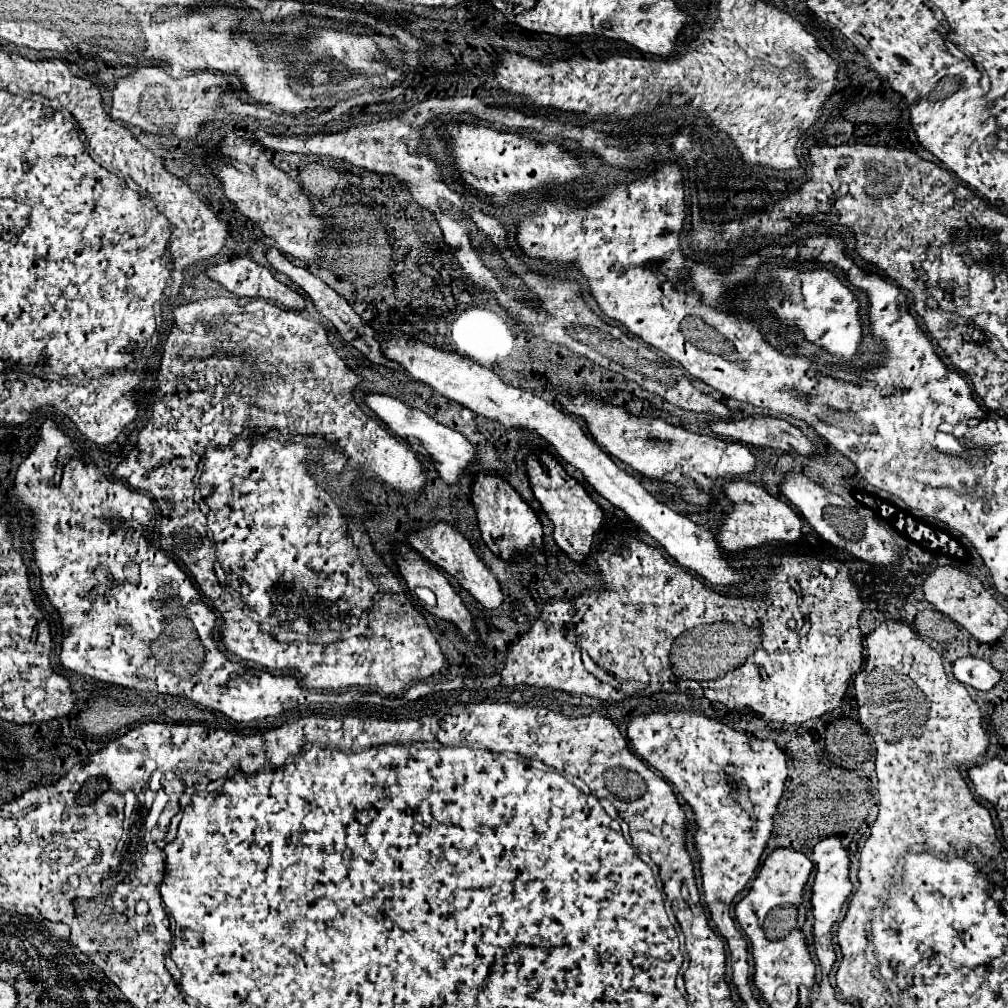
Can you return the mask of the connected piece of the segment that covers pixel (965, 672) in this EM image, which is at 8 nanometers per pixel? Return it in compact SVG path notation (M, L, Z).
M973 656L957 658L953 662L953 676L961 684L973 686L977 690L991 690L1001 680L1001 672L997 672L989 662Z

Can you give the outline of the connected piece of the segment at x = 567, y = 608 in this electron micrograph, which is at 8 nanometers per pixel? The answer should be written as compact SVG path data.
M557 600L541 608L541 622L549 622L549 626L565 626L565 622L569 622L571 612L571 600Z

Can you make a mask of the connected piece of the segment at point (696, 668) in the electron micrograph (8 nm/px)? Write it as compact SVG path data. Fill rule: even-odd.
M713 622L691 630L685 630L671 648L673 674L683 680L715 680L721 674L745 664L745 658L761 648L761 630L757 626L745 624L725 624Z

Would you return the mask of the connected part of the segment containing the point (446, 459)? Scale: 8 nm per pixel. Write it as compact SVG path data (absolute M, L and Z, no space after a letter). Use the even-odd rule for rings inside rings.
M367 392L363 396L363 400L375 412L375 416L389 426L389 430L393 434L403 438L411 446L413 452L425 456L435 466L435 470L439 472L439 476L447 484L455 484L459 480L459 476L463 472L467 472L467 466L475 460L475 446L463 434L459 434L459 432L435 422L425 412L409 408L401 400L397 400L393 396L387 396L387 394L377 394L377 392Z

